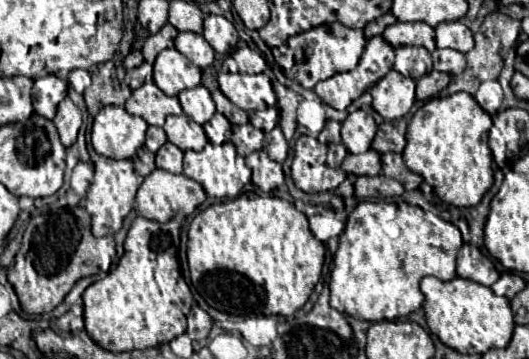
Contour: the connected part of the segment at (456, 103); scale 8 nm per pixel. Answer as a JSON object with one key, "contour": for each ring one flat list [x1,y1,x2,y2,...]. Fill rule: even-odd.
{"contour":[[467,92,431,98,413,114,407,126,405,164,409,170,421,174,443,202,459,208,477,206,493,185,493,154,487,146,491,126,491,116]]}

